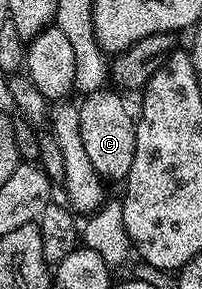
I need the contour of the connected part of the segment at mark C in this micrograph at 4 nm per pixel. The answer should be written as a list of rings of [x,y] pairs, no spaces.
[[[102,89],[84,96],[79,103],[79,133],[83,137],[83,150],[105,181],[124,181],[129,175],[131,161],[135,161],[135,115],[129,112],[128,105],[120,97],[116,90]]]

